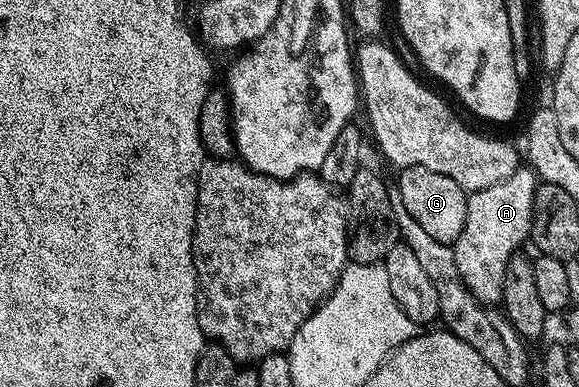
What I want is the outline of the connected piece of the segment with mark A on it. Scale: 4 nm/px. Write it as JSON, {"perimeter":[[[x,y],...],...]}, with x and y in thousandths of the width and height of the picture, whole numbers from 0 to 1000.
{"perimeter":[[[898,434],[886,444],[886,455],[845,486],[808,499],[803,589],[796,589],[796,610],[782,628],[782,643],[789,703],[805,749],[826,783],[867,783],[876,685],[898,643],[895,636],[917,612],[926,478],[922,437]]]}

